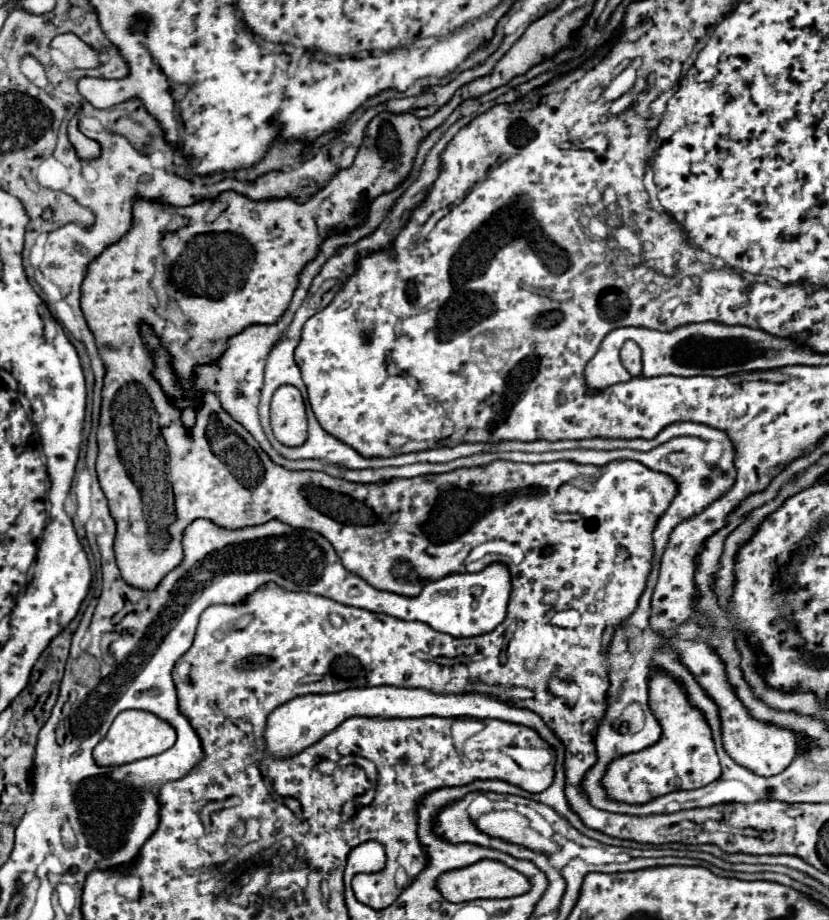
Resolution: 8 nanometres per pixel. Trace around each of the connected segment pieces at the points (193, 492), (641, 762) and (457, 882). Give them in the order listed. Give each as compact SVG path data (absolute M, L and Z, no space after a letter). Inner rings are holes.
M380 112L380 114L376 114L376 116L374 116L374 118L372 118L372 120L370 120L370 124L368 124L368 126L366 126L366 136L364 136L364 142L366 142L366 144L372 144L372 146L374 146L374 150L372 150L372 152L370 152L370 150L368 150L368 148L366 148L366 146L360 146L360 150L358 150L358 154L356 154L356 158L354 158L354 162L352 162L352 166L348 166L348 168L342 168L342 170L338 170L338 172L336 172L336 174L334 174L334 176L332 176L332 178L330 178L330 182L328 182L328 184L326 184L326 186L324 186L324 188L320 188L320 190L318 190L318 192L316 192L316 194L312 194L312 196L310 196L310 198L308 198L308 200L306 200L306 202L298 202L298 200L296 200L296 198L292 198L292 196L286 196L286 198L266 198L266 200L252 200L252 198L246 198L246 202L244 202L244 200L242 200L242 202L240 202L240 206L228 206L228 208L226 208L226 210L224 210L224 212L222 212L222 214L220 214L220 216L216 216L216 218L214 218L214 220L212 220L212 222L208 222L208 220L206 220L206 216L204 216L204 208L208 208L208 200L198 200L198 202L194 202L194 204L190 204L190 206L182 206L182 208L176 208L176 206L170 206L170 204L164 204L164 202L160 202L160 200L148 200L148 198L136 198L136 200L134 200L134 206L132 206L132 226L130 226L130 230L128 230L128 232L126 232L126 234L124 234L124 236L122 236L122 238L120 238L120 240L118 240L118 242L114 242L114 244L110 244L110 246L108 246L108 248L106 248L106 250L104 250L104 252L102 252L102 254L100 254L100 256L98 256L98 258L94 258L94 260L92 260L92 262L90 262L90 266L88 266L88 270L86 270L86 276L84 276L84 282L82 282L82 298L80 298L80 304L82 304L82 312L84 312L84 318L86 318L86 322L88 322L88 328L90 328L90 332L92 332L92 334L94 334L94 338L96 338L96 346L98 346L98 354L100 354L100 358L102 358L102 362L104 362L104 366L106 366L106 376L104 376L104 386L102 386L102 408L100 408L100 426L98 426L98 460L96 460L96 472L98 472L98 480L100 480L100 488L102 488L102 490L104 490L104 494L106 494L106 498L108 498L108 506L110 506L110 514L112 514L112 518L114 518L114 522L116 522L116 540L114 540L114 552L116 552L116 564L118 564L118 568L120 568L120 574L122 574L122 578L124 578L124 582L126 582L126 584L130 584L130 586L134 586L134 588L138 588L138 590L154 590L154 588L156 588L156 586L158 586L158 584L160 584L160 580L162 580L162 576L166 576L166 574L168 574L168 572L170 572L170 570L174 570L174 568L176 568L176 566L180 566L180 554L184 554L184 548L182 548L182 536L184 536L184 530L186 530L186 526L188 526L188 524L192 524L192 522L194 522L194 520L198 520L198 518L204 518L204 520L210 520L210 522L212 522L212 524L218 524L218 526L222 526L222 528L228 528L228 530L238 530L238 528L248 528L248 526L258 526L258 524L266 524L266 522L270 522L270 520L280 520L280 522L284 522L284 524L288 524L288 526L292 526L292 528L302 528L302 530L314 530L314 532L318 532L318 534L322 534L322 536L324 536L324 538L326 538L326 540L328 540L328 542L330 542L330 544L332 544L332 546L334 546L334 550L336 550L336 554L338 554L338 556L340 556L340 560L342 560L342 564L344 564L344 566L350 566L350 570L348 570L348 572L352 572L352 574L354 574L354 570L360 570L360 574L356 574L356 576L360 576L360 578L362 578L362 580L366 580L366 582L368 582L368 584L370 584L370 586L374 586L374 588L378 588L378 590L388 590L388 592L396 592L396 594L402 594L402 596L416 596L416 594L418 594L418 592L420 592L420 590L422 590L422 580L438 580L438 578L444 578L444 576L452 576L452 574L466 574L466 572L480 572L480 570L482 570L482 568L486 568L486 566L488 566L488 564L492 564L492 562L502 562L502 564L506 564L506 565L508 565L508 566L509 566L509 564L510 564L510 563L513 563L513 561L512 561L512 555L514 555L514 553L515 553L515 555L525 555L525 556L526 556L526 558L524 558L524 562L522 562L522 564L520 564L520 566L518 566L518 568L516 568L516 570L510 570L510 572L512 572L512 588L528 588L528 584L532 584L532 582L536 582L536 580L540 580L540 556L544 556L544 552L548 552L548 540L552 540L552 538L548 538L548 536L556 536L556 522L558 522L558 520L556 520L556 514L558 514L558 512L570 512L570 514L580 514L580 516L582 516L582 518L586 518L586 520L588 520L588 526L586 526L586 528L578 528L578 522L572 522L572 528L576 528L576 530L574 530L574 532L572 532L572 548L566 548L566 550L564 550L564 560L568 560L568 600L572 600L572 604L576 604L576 608L580 608L580 612L584 612L584 624L588 624L588 628L584 628L584 634L574 634L574 630L578 630L578 628L577 628L577 629L573 629L573 628L576 628L576 627L577 627L577 626L579 626L579 624L580 624L580 622L581 622L581 617L580 617L580 614L579 614L579 612L577 612L577 611L574 611L574 610L567 610L567 611L562 611L562 610L558 610L558 611L560 611L560 612L557 612L557 613L555 613L555 614L554 614L554 616L553 616L553 617L552 617L552 618L518 618L518 620L516 620L516 636L514 636L514 638L512 638L512 640L510 640L510 644L508 644L508 648L506 648L506 662L504 662L504 664L500 664L500 662L498 662L498 656L488 656L488 658L494 658L494 662L486 662L486 664L480 664L480 682L486 682L486 684L500 684L500 686L506 686L506 688L512 688L512 686L522 686L522 688L530 688L530 690L538 690L538 692L536 692L536 696L534 696L534 700L512 700L512 702L518 702L518 706L520 706L520 708L532 708L532 712L536 712L536 714L538 714L538 716L542 716L542 720L544 720L544 724L546 724L546 726L548 726L548 728L550 728L550 730L552 730L552 732L554 732L554 736L556 736L556 738L558 738L558 740L562 740L562 744L564 744L564 746L566 746L566 752L564 752L564 774L566 774L566 786L564 786L564 794L572 794L572 792L576 792L576 784L580 784L580 780L582 780L582 776L584 776L584 772L586 772L586 770L588 770L588 768L590 768L590 766L592 766L592 764L594 764L594 762L596 762L596 750L594 750L594 744L592 744L592 736L590 736L590 734L584 734L584 732L582 732L582 722L584 722L584 720L586 720L586 718L602 718L602 716L604 716L604 692L606 692L606 690L608 690L608 672L606 672L606 670L608 670L608 668L606 668L606 656L605 656L605 655L606 655L606 652L603 652L603 648L602 648L602 644L601 644L601 641L602 641L602 636L603 636L603 634L604 634L604 630L606 630L606 628L600 628L600 624L608 624L608 628L610 628L610 626L618 626L618 624L620 624L620 622L622 622L622 620L624 620L624 618L626 618L626 616L628 616L628 614L630 614L630 612L632 612L632 610L634 610L634 606L636 606L636 602L638 602L638 598L640 598L640 594L642 594L642 592L644 592L644 586L646 586L646 576L648 576L648 572L650 572L650 558L652 558L652 524L656 524L656 516L660 516L660 512L664 512L664 508L668 508L668 504L670 504L670 502L672 502L672 496L674 496L674 494L676 494L676 484L674 484L674 480L672 480L672 478L670 478L670 476L664 476L664 474L660 474L660 472L654 472L654 470L650 470L650 468L646 468L646 466L644 466L644 464L640 464L640 462L632 462L632 460L624 460L624 462L612 462L612 464L606 464L606 466L604 466L604 468L598 468L598 466L582 466L582 464L572 464L572 462L550 462L550 464L514 464L514 462L504 462L504 460L496 460L496 462L492 462L492 464L490 464L490 466L486 466L486 468L460 468L460 469L458 469L458 470L456 470L456 472L448 472L448 474L436 474L436 476L424 476L424 478L422 478L422 476L418 476L418 478L408 478L408 480L390 480L390 482L384 482L384 484L366 484L366 486L364 486L364 484L348 484L348 482L346 482L346 480L336 480L336 478L332 478L332 476L328 476L328 474L324 474L324 472L288 472L288 470L286 470L286 468L280 468L280 466L276 466L276 464L272 464L272 460L270 460L270 458L268 458L268 454L266 454L266 452L264 452L264 450L262 450L262 448L260 448L260 446L258 446L258 442L256 442L256 440L254 440L254 438L252 438L252 436L250 436L250 434L248 434L248 432L246 432L246 428L244 428L244 426L240 426L240 424L236 424L236 422L234 422L234 420L232 420L232 418L230 418L230 416L228 416L228 414L226 414L226 412L224 412L224 410L222 410L222 408L220 408L220 402L218 402L218 400L216 400L216 396L212 396L212 394L204 394L204 398L202 398L202 408L200 408L200 410L198 410L198 418L196 418L196 428L194 428L194 430L192 430L192 436L186 436L186 434L184 434L184 444L182 444L182 448L184 448L184 450L182 450L182 452L184 452L184 454L180 454L180 444L178 444L178 440L180 440L180 436L182 436L182 434L180 434L180 432L182 432L182 430L178 430L178 428L176 428L176 430L174 430L174 428L172 428L172 406L170 406L170 404L166 404L166 402L164 402L164 394L162 394L162 392L160 392L160 386L158 386L158 384L156 384L156 382L154 382L154 378L152 378L152 368L150 368L150 362L148 362L148 352L146 352L146 348L144 348L144 344L142 344L142 340L140 340L140 332L138 332L138 322L140 322L140 320L148 320L148 324L152 324L152 328L154 328L154 332L156 332L156 334L158 334L158 336L160 336L160 340L162 340L162 344L164 344L164 346L166 346L166 348L168 348L168 350L170 350L170 354L172 354L172 358L174 358L174 368L176 368L176 372L178 372L178 378L180 378L180 380L182 380L182 382L184 382L184 386L188 386L188 380L190 380L190 378L192 378L192 368L194 368L194 366L196 366L196 364L206 364L206 362L212 362L212 360L214 360L214 358L216 358L216 356L220 356L220 352L224 352L224 344L226 344L226 340L228 340L228 336L232 336L232 334L236 334L236 332L240 332L240 328L246 328L246 326L248 326L248 324L274 324L274 322L276 322L276 320L278 320L278 318L280 318L280 316L282 316L282 314L284 314L284 312L286 312L286 308L288 308L288 304L290 304L290 300L292 300L292 294L294 294L294 290L296 290L296 286L298 286L298 274L300 274L300 272L302 272L302 268L304 268L304 266L306 266L306 262L308 262L308 260L312 260L312 258L314 258L314 256L316 256L316 252L318 252L318 246L320 246L320 242L322 242L322 240L324 240L324 238L326 238L326 234L328 234L328 232L330 232L330 230L332 230L332 228L336 228L336 226L338 226L338 228L352 228L352 226L356 226L356 224L358 224L358 220L356 220L356 216L354 216L354 214L352 214L352 196L368 196L368 198L376 198L376 196L378 196L378 194L382 194L382 192L388 192L388 190L392 190L392 188L396 188L396 186L398 186L398 184L400 184L400 182L402 182L402 180L404 180L404 178L406 178L406 176L408 176L408 172L410 172L410 168L412 168L412 158L414 158L414 154L416 154L416 148L418 148L418 144L420 144L420 140L422 140L422 138L420 138L420 136L396 136L396 128L392 128L392 126L390 126L390 128L388 128L388 140L384 140L384 112ZM180 228L184 228L184 242L182 242L182 244L172 244L172 248L174 248L174 250L172 250L172 252L170 252L170 254L172 254L172 264L168 264L168 252L166 252L166 244L170 244L170 242L172 242L172 240L170 240L170 236L172 236L172 234L174 234L174 232L178 232L178 230L180 230ZM170 302L174 302L174 304L176 304L176 306L178 306L178 310L180 310L180 314L182 314L182 316L184 316L184 328L176 328L176 326L174 326L174 324L172 324L172 322L170 322L170 320L168 320L168 316L170 316L170 314L164 314L164 312L166 312L166 310L168 310L168 304L170 304ZM138 422L140 422L140 438L134 438L134 434L128 434L128 432L126 432L126 436L124 436L124 446L126 446L126 448L132 448L132 450L140 450L140 448L136 448L136 444L138 444L138 446L140 446L140 444L142 444L142 448L144 448L144 450L146 450L146 442L148 442L148 438L144 438L144 434L146 434L146 436L148 436L148 434L150 434L150 430L152 430L152 428L158 428L158 430L160 430L160 436L162 436L162 438L164 438L164 442L166 442L166 450L168 450L168 458L166 458L166 460L168 460L168 462L178 462L178 472L176 472L176 468L172 468L172 472L168 472L168 482L170 482L170 478L172 478L172 482L170 482L170 484L174 484L174 482L176 482L176 508L174 508L174 504L170 504L170 506L168 506L168 502L166 502L166 508L164 508L164 510L162 510L162 514L164 514L164 516L160 516L160 502L158 502L158 516L156 516L156 520L152 520L152 518L148 518L148 520L146 520L146 516L144 516L144 502L142 502L142 492L140 492L140 488L138 488L138 486L136 486L136 484L134 484L134 480L132 480L132 478L130 478L130 472L128 472L128 466L126 466L126 464L124 464L124 460L122 460L122 450L120 450L120 444L118 444L118 428L120 428L120 426L124 426L124 430L130 430L130 428L132 428L132 424L134 424L134 428L138 428L138 426L136 426L136 424L138 424ZM452 486L456 486L456 488L461 488L461 489L470 489L470 490L471 490L471 491L472 491L472 492L474 492L474 494L478 494L478 496L488 496L488 498L500 498L500 496L506 496L506 500L504 500L504 504L503 504L503 505L500 505L500 506L498 506L498 507L493 507L493 508L492 508L492 509L491 509L491 510L490 510L490 511L488 511L488 508L484 508L484 500L476 500L476 496L464 496L464 492L442 492L442 490L444 490L444 488L452 488ZM440 492L442 492L442 506L456 506L456 508L448 508L448 516L444 516L444 512L432 512L432 510L434 510L434 506L436 506L436 500L438 500L438 496L440 496ZM374 534L378 534L378 536L380 536L380 540L378 540L378 542L374 542ZM622 552L626 552L626 554L628 554L628 556L626 556L626 558L622 558ZM404 560L406 560L406 562L408 562L408 564L410 564L410 568L412 568L412 570L414 570L414 572L416 572L416 576L418 576L418 580L416 580L416 582L408 582L408 580L404 580L404 578L398 578L398 576L396 576L396 574L394 574L394 572L392 572L392 570L394 570L394 566L396 566L396 562L404 562ZM548 681L549 681L549 683L548 683L548 689L549 689L549 692L550 692L550 694L551 694L551 695L552 695L552 696L553 696L553 697L560 697L560 698L563 698L563 699L565 699L565 700L566 700L566 701L567 701L567 703L568 703L568 704L569 704L569 705L571 705L571 706L572 706L572 705L574 705L574 704L575 704L575 703L576 703L576 706L574 706L574 708L570 708L570 710L568 710L568 706L566 706L566 704L564 704L564 700L560 700L560 698L552 698L552 696L550 696L550 694L548 694L548 689L547 689L547 687L546 687L546 684L547 684L547 683L546 683L546 682L548 682Z
M664 674L652 676L650 684L650 706L658 718L666 718L666 732L660 742L634 754L614 758L606 766L604 790L610 800L626 804L646 804L656 796L674 790L702 788L720 778L720 762L714 750L710 728L700 710L692 708L686 700L686 692L680 684Z
M480 860L472 866L460 868L460 870L450 870L438 876L436 888L442 894L444 900L448 902L470 902L476 898L510 898L510 896L520 896L530 890L530 882L518 874L516 870L504 866L502 862L494 860Z

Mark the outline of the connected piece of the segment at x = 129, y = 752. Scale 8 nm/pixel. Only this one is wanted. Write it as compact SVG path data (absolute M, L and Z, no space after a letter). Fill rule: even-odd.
M124 710L116 716L108 736L94 748L94 760L98 764L128 764L132 760L162 754L164 750L172 748L174 742L176 742L176 730L172 728L170 722L158 718L152 712Z

